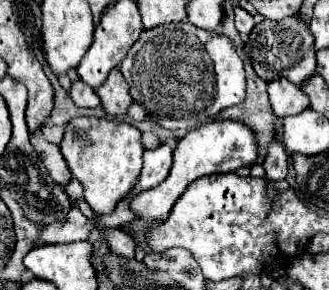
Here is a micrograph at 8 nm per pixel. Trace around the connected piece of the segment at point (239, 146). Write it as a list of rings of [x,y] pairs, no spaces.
[[[214,121],[214,123],[202,125],[202,127],[186,133],[176,143],[174,163],[172,163],[168,179],[162,181],[160,185],[156,185],[154,189],[138,193],[130,201],[130,211],[134,211],[136,217],[144,219],[150,225],[162,223],[170,215],[170,209],[174,207],[178,197],[186,191],[186,187],[192,181],[206,177],[206,175],[214,175],[214,173],[234,173],[236,169],[240,169],[244,165],[252,165],[256,161],[256,157],[258,157],[258,151],[256,151],[254,133],[246,125],[236,123],[236,121]]]

